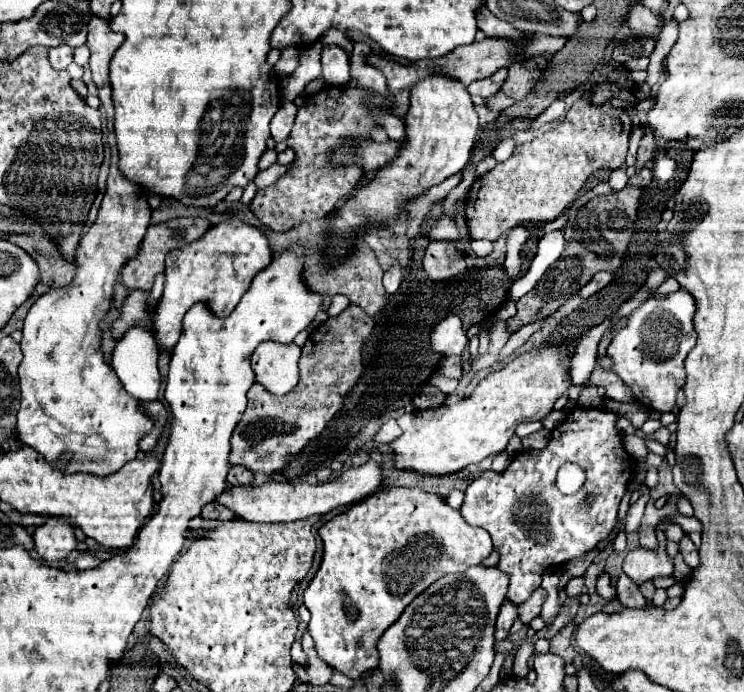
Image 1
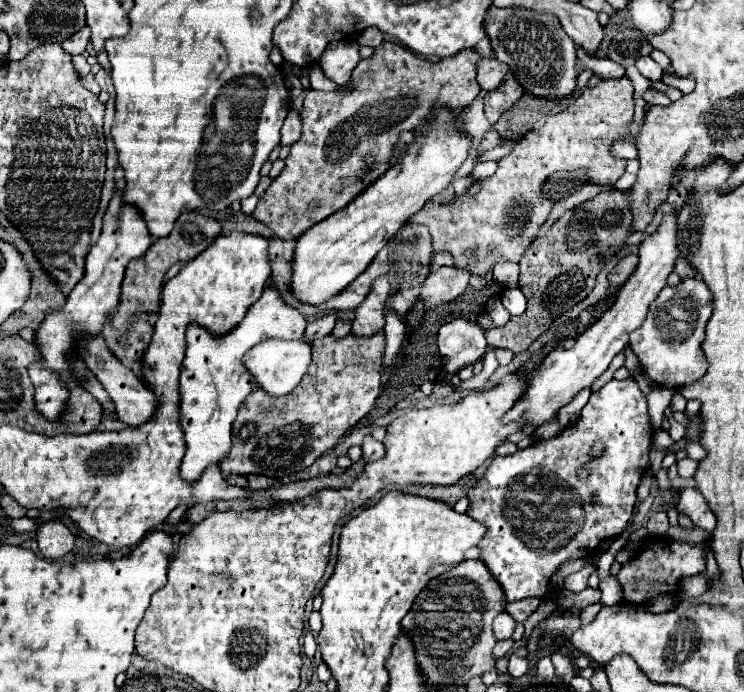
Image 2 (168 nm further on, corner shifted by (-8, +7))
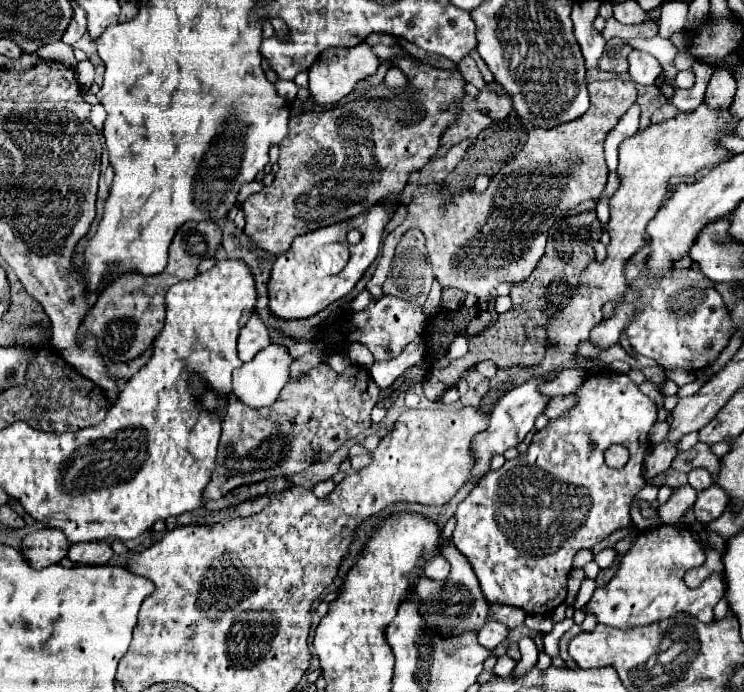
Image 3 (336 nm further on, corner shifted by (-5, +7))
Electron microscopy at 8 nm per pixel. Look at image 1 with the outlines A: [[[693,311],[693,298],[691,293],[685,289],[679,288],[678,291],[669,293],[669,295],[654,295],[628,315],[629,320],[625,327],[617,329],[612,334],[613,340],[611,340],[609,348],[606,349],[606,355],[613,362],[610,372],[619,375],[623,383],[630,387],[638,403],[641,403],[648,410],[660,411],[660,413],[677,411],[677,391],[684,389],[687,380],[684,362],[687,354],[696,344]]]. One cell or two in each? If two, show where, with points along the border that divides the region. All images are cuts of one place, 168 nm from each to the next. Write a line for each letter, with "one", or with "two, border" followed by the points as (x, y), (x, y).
A: one

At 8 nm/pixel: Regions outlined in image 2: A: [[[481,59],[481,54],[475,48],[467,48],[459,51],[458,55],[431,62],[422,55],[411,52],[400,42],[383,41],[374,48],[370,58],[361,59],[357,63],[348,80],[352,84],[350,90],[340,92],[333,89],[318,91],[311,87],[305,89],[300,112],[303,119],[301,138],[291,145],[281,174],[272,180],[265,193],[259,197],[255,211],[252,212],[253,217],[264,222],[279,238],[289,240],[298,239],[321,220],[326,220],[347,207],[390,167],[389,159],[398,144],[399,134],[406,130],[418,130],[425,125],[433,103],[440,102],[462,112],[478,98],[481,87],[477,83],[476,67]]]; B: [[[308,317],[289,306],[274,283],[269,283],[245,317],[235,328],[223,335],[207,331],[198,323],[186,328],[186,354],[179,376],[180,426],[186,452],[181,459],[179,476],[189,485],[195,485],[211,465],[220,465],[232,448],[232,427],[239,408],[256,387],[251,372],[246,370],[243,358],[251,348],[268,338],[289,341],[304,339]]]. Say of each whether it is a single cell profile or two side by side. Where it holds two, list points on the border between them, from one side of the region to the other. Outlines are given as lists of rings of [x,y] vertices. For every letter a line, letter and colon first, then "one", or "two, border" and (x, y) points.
A: one
B: one

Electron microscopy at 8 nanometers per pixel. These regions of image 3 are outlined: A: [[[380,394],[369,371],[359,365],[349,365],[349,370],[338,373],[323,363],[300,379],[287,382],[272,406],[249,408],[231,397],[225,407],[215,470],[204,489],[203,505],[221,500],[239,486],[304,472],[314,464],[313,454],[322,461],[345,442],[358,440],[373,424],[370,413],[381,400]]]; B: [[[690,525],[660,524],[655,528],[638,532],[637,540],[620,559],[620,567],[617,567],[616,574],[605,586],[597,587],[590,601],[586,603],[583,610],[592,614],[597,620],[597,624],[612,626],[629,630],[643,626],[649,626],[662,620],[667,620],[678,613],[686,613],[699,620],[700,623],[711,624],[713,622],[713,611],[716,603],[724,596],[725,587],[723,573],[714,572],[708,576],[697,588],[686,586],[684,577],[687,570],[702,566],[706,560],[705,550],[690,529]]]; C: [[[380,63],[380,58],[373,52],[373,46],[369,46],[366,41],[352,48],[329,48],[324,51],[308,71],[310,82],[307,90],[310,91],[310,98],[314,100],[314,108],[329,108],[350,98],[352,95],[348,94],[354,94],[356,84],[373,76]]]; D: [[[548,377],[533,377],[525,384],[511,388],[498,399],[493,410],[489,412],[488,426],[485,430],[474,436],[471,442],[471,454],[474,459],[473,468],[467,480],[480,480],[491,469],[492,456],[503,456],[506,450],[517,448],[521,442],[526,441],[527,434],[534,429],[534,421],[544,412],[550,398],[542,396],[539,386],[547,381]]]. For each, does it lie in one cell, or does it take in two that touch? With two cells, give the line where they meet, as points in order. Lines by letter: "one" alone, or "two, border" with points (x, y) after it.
A: one
B: one
C: one
D: one

